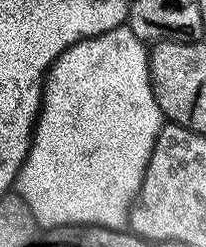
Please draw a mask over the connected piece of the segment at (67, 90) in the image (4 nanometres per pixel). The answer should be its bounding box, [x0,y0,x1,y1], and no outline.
[17,24,165,229]

